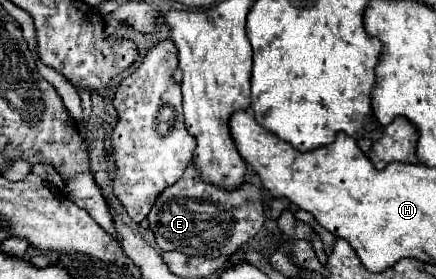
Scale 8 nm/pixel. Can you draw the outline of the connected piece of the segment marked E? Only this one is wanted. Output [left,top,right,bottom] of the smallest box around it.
[149,162,265,256]

